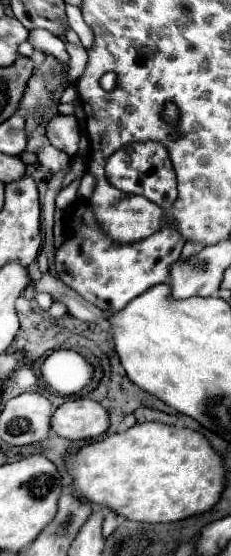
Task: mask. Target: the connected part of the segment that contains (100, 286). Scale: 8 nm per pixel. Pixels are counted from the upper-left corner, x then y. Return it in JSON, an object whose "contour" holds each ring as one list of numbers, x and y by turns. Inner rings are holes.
{"contour":[[85,200,73,202,63,214,65,242,59,246,55,258,59,278,69,288,73,288,83,300,95,304,101,310,119,312,133,298,141,296,161,282,167,282,169,266,181,256,181,250,187,242,175,224,165,224,161,226,161,230,139,242,121,244,111,240,99,228,99,222,91,216,93,208]]}

